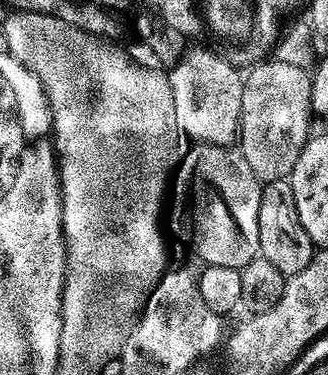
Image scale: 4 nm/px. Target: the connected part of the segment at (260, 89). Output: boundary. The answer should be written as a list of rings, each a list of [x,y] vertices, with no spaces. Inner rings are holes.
[[[275,60],[259,61],[245,71],[236,142],[242,151],[244,160],[248,160],[248,168],[252,168],[252,173],[263,184],[275,182],[281,178],[289,179],[292,168],[296,164],[296,156],[300,156],[302,145],[307,138],[311,137],[310,79],[311,75],[306,70]]]

